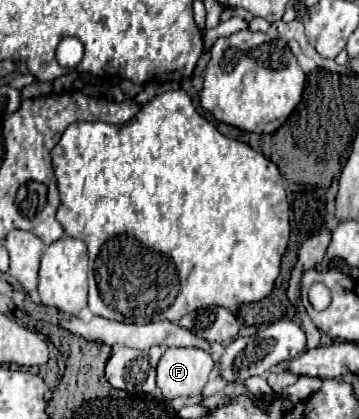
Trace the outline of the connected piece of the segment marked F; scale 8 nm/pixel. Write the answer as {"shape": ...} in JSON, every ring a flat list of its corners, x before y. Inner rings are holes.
{"shape":[[168,347,158,361,156,383,162,389,166,401,172,401,174,397,180,397,180,395,184,395,184,397,200,395,206,381,208,381,212,367,214,367,214,361,204,349,198,349,198,347]]}

